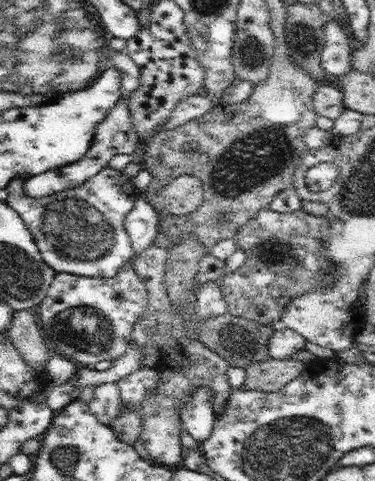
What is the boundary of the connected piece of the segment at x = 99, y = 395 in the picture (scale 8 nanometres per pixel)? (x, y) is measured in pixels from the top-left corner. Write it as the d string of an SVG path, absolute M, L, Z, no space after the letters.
M116 383L102 384L96 387L88 407L98 421L111 425L112 421L124 410L120 388L116 386Z

